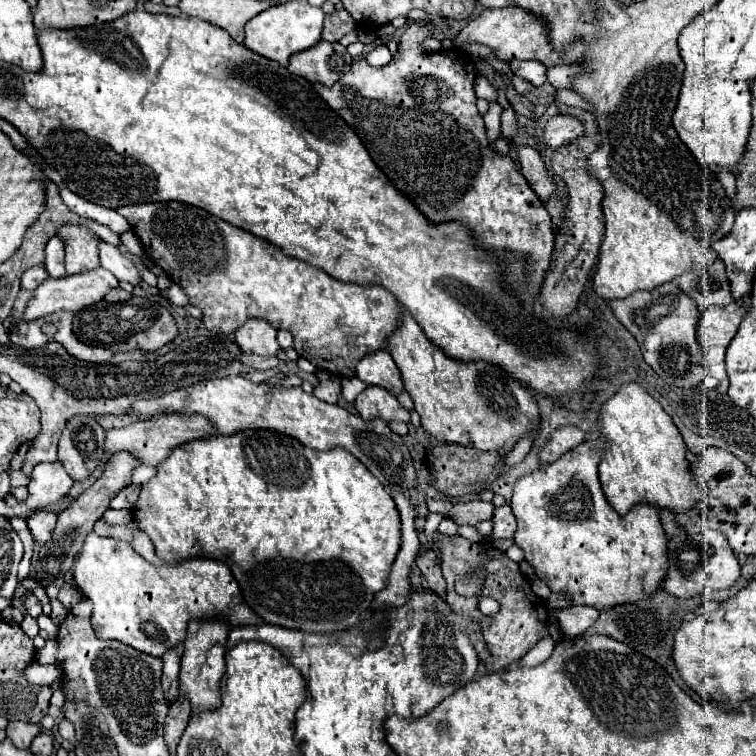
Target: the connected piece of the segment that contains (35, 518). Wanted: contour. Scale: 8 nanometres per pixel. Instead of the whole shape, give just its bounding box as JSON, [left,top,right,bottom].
[28,509,58,545]

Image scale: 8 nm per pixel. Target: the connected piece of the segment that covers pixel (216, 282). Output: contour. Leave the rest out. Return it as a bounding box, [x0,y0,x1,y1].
[120,201,400,377]

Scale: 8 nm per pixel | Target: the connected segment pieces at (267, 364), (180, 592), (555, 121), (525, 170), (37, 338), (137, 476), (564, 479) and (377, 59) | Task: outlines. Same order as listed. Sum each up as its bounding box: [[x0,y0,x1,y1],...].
[[242,353,278,369],[74,531,260,657],[544,115,584,149],[516,143,556,201],[10,319,48,349],[132,465,154,485],[510,439,668,609],[366,45,392,67]]

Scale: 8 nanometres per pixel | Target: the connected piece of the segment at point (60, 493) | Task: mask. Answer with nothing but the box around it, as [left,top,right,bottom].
[28,463,74,507]

